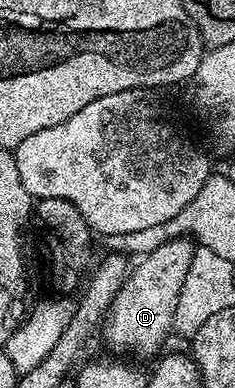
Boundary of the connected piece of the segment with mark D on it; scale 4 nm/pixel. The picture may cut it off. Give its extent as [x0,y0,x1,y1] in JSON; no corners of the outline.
[101,238,196,359]

